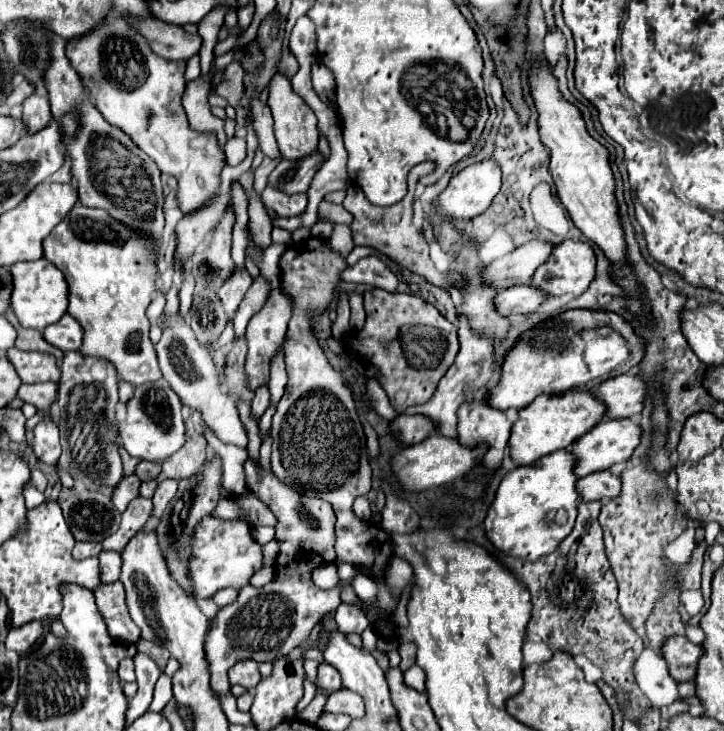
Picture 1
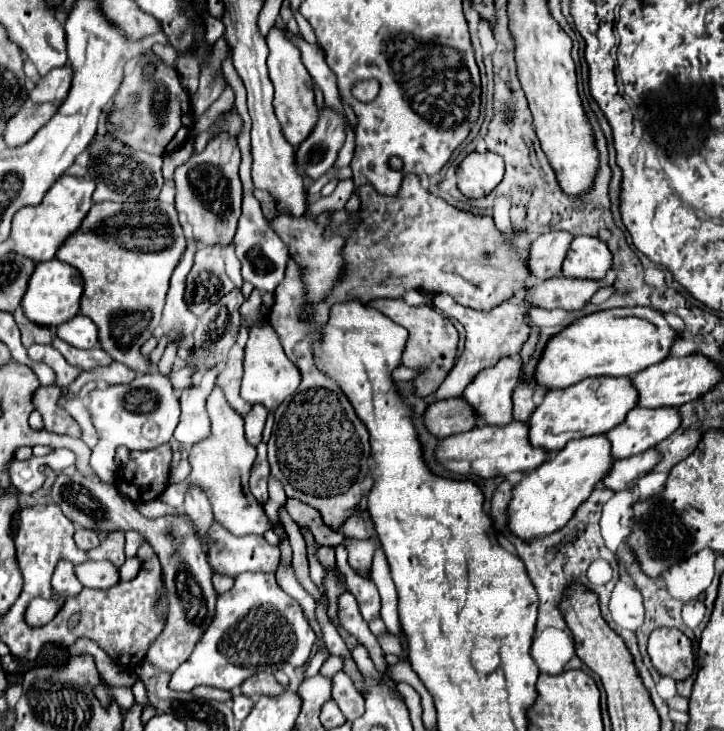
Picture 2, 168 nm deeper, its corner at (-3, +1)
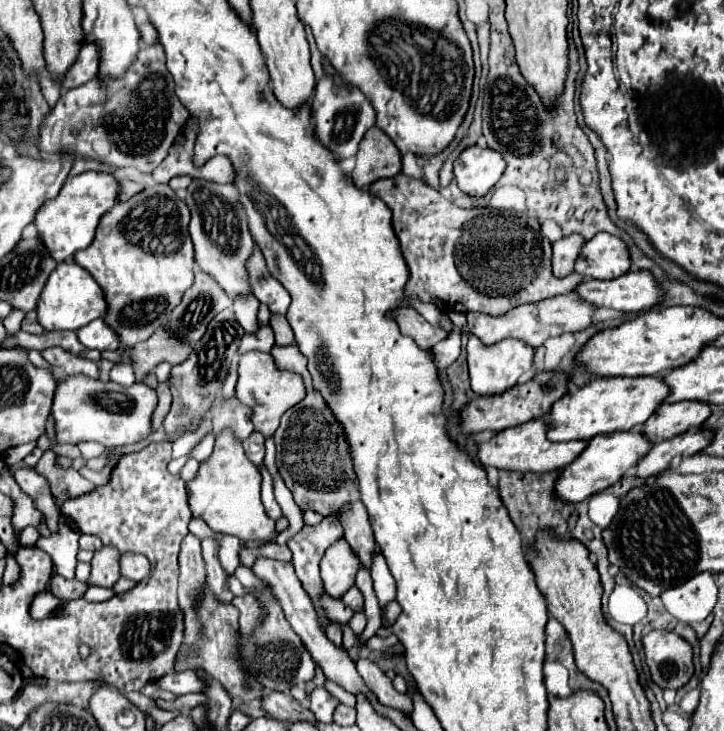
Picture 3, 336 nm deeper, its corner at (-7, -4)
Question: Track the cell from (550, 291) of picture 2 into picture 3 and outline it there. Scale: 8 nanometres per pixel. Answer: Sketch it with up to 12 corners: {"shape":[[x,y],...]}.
{"shape":[[648,270],[582,280],[576,294],[596,308],[636,312],[660,290]]}

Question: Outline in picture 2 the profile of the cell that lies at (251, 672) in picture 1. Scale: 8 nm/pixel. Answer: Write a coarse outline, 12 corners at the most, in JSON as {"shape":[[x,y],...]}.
{"shape":[[256,673],[240,685],[242,695],[284,693],[270,673]]}

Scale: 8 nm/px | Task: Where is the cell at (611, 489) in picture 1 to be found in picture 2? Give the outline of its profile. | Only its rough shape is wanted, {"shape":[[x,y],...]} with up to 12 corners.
{"shape":[[656,447],[618,459],[604,477],[612,491],[632,489],[662,461]]}

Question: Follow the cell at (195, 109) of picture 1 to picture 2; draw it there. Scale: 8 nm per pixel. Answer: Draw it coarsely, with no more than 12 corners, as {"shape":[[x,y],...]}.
{"shape":[[155,44],[152,51],[174,65],[176,51],[170,45]]}

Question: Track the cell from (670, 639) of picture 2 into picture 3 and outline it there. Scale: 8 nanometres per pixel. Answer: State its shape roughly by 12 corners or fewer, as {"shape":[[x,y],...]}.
{"shape":[[674,632],[644,636],[652,680],[678,690],[694,674],[692,646]]}

